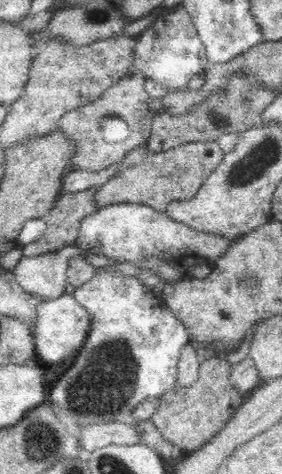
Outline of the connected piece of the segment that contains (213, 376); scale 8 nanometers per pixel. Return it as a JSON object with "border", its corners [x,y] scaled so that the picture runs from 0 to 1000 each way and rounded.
{"border":[[[734,759],[709,768],[706,793],[684,814],[624,819],[571,835],[571,857],[557,878],[535,882],[550,899],[571,907],[585,928],[621,941],[677,949],[702,947],[741,932],[830,876],[830,869],[862,852],[858,831],[819,810],[819,768],[801,759]]]}

